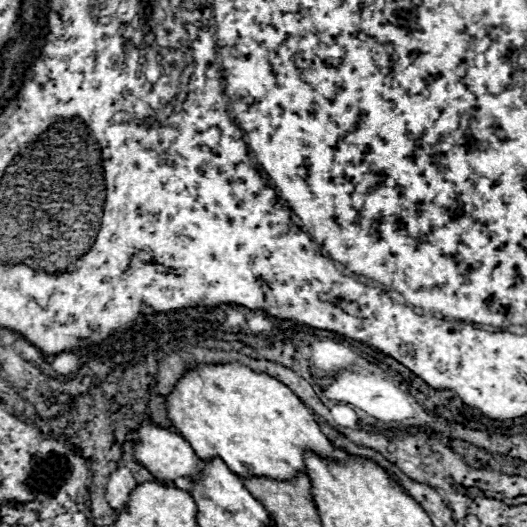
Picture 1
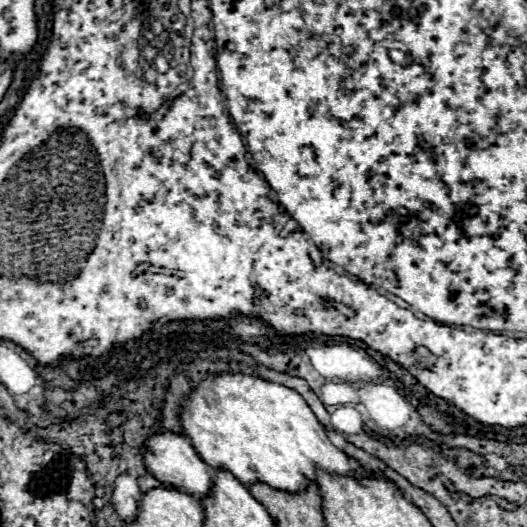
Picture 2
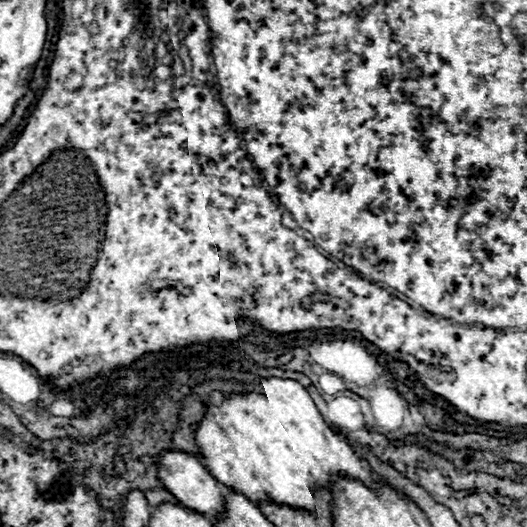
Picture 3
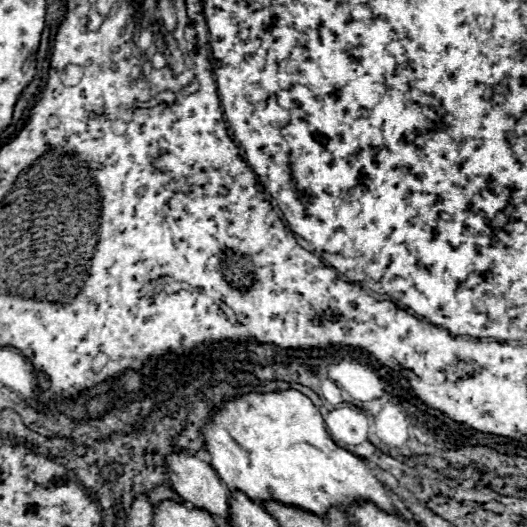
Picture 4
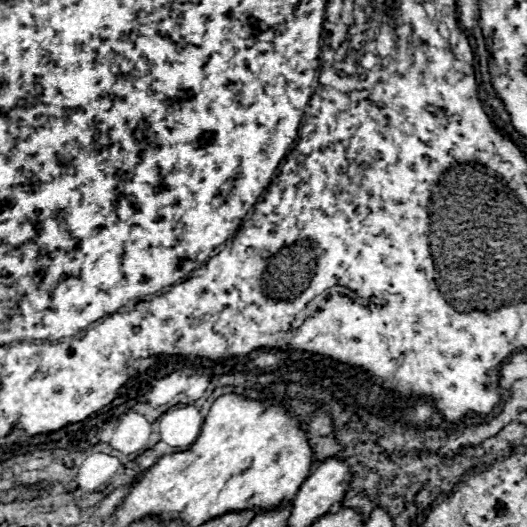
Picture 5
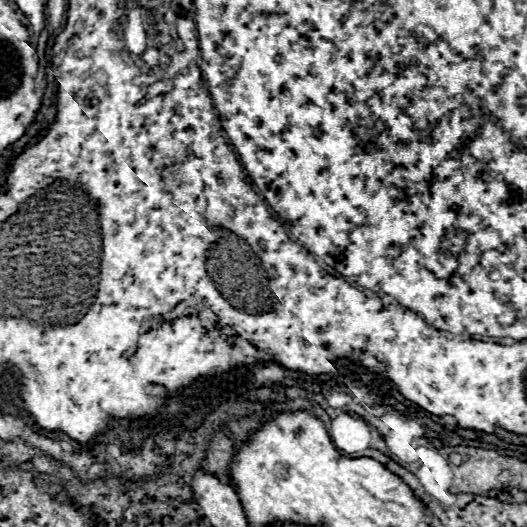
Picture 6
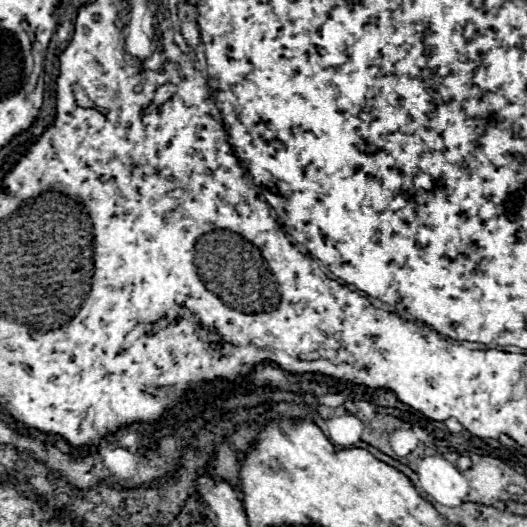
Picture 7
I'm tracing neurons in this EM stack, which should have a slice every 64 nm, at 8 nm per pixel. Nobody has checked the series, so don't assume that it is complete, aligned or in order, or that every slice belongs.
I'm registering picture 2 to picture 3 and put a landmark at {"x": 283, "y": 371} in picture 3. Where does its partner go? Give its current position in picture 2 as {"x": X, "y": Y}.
{"x": 286, "y": 380}

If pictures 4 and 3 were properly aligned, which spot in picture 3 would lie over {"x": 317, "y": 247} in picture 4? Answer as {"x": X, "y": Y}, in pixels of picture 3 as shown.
{"x": 314, "y": 238}

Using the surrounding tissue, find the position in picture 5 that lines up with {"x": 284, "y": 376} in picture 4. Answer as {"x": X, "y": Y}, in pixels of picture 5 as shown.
{"x": 242, "y": 376}

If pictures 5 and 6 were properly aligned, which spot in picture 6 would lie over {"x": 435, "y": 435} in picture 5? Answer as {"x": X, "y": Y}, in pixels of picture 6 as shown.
{"x": 97, "y": 441}

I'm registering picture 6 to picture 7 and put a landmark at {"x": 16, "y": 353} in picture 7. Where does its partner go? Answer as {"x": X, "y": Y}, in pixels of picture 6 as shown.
{"x": 22, "y": 359}

